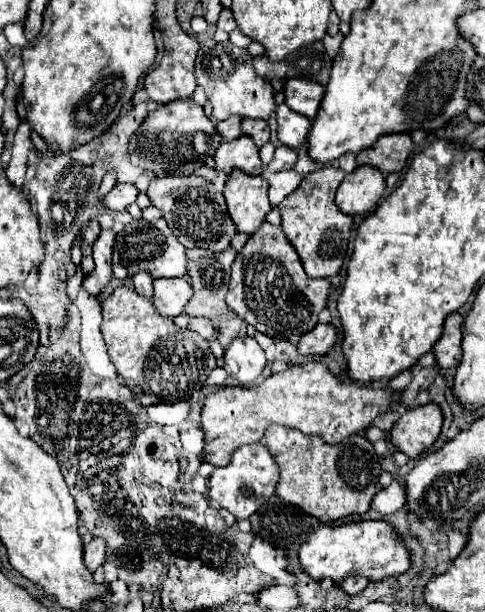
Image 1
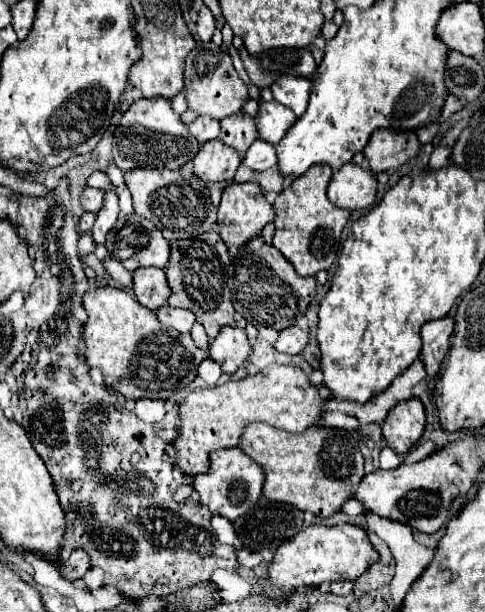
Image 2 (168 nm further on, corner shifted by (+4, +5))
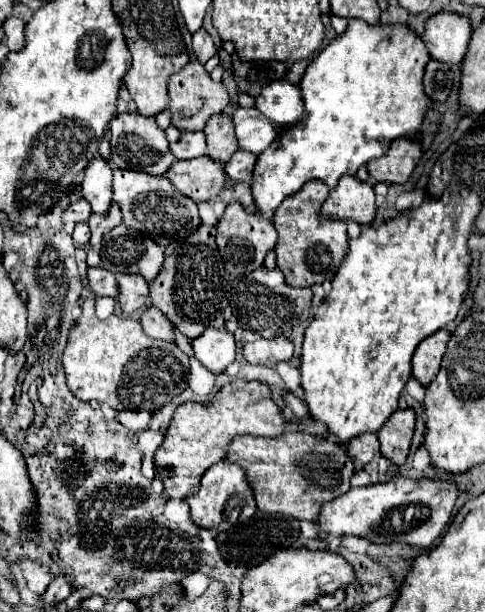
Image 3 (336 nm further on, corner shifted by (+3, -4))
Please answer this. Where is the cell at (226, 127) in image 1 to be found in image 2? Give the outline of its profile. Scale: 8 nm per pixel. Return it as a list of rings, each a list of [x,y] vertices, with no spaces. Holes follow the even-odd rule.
[[[209,116],[195,118],[187,128],[189,128],[191,136],[197,142],[209,142],[209,140],[219,138],[219,122],[217,120],[211,120]]]

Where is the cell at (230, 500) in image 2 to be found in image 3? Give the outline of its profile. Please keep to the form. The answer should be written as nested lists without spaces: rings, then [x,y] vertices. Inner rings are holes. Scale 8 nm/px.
[[[220,461],[216,465],[212,465],[210,469],[206,469],[206,473],[202,475],[202,483],[200,483],[200,491],[194,493],[192,497],[186,499],[190,505],[190,515],[192,521],[198,527],[216,527],[220,531],[224,529],[232,529],[232,525],[248,521],[254,513],[256,513],[256,499],[252,493],[252,487],[248,485],[246,473],[244,469],[240,469],[238,465],[232,465],[230,461]]]

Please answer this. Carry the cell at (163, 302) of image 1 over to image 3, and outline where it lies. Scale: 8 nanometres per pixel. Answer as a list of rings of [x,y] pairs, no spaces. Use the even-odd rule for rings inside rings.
[[[122,275],[118,279],[120,285],[120,305],[126,313],[134,313],[140,307],[150,305],[150,285],[144,277],[136,275]]]

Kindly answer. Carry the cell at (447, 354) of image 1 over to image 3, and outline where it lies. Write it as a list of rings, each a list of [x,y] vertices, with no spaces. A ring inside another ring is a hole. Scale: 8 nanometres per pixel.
[[[440,329],[426,337],[414,351],[412,359],[412,375],[426,387],[438,373],[442,355],[446,351],[446,343],[450,341],[450,333],[446,329]]]

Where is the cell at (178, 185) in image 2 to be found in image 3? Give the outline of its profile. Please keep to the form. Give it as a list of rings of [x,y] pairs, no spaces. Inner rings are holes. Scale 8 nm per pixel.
[[[116,169],[112,201],[120,205],[126,227],[150,235],[162,247],[170,245],[170,241],[192,235],[202,225],[196,203],[190,197],[184,197],[180,191],[176,191],[172,181],[168,181],[166,177],[152,177],[140,171]]]

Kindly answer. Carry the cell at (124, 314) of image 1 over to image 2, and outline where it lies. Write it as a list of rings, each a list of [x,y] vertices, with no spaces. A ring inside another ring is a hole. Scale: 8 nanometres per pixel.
[[[103,286],[103,288],[89,290],[83,294],[83,306],[85,306],[89,318],[81,330],[83,348],[79,350],[79,354],[85,358],[85,362],[91,368],[101,370],[105,386],[121,392],[127,400],[137,400],[137,398],[163,400],[163,392],[167,394],[167,392],[175,392],[179,388],[185,388],[197,376],[197,366],[201,364],[201,360],[207,358],[207,352],[199,350],[193,344],[189,334],[159,334],[163,326],[159,324],[159,320],[155,320],[155,312],[143,308],[123,288]]]

